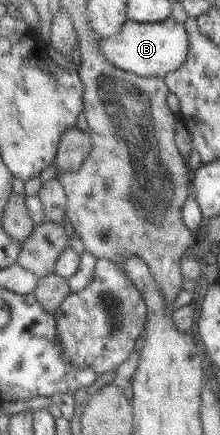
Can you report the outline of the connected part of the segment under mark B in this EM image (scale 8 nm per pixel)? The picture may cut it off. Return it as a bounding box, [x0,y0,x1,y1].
[98,17,190,77]

